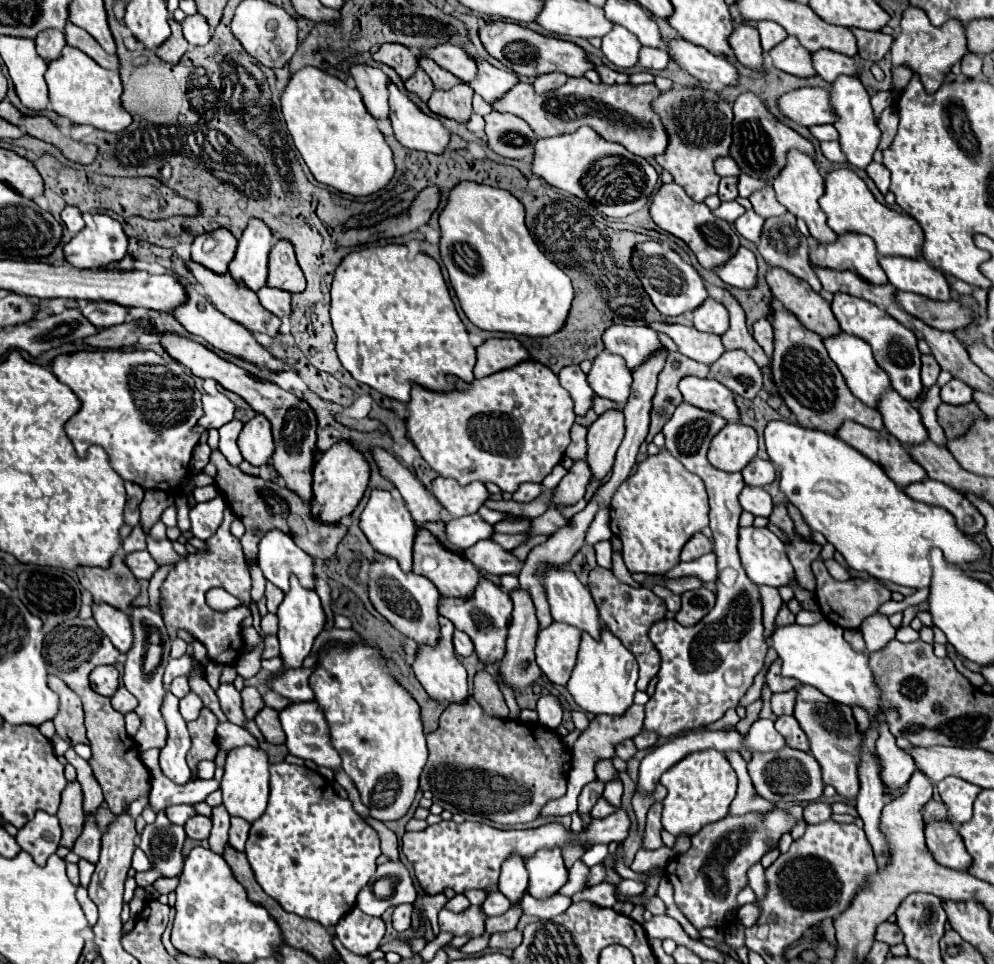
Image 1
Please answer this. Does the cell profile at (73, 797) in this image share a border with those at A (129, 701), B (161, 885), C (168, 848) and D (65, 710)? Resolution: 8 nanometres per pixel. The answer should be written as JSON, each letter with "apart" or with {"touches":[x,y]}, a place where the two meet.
{"A":"apart","B":"apart","C":"apart","D":"apart"}

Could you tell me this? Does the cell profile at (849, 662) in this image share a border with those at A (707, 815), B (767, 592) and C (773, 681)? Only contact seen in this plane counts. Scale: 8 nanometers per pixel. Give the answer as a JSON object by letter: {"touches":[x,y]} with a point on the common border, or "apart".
{"A":"apart","B":{"touches":[770,632]},"C":{"touches":[787,676]}}

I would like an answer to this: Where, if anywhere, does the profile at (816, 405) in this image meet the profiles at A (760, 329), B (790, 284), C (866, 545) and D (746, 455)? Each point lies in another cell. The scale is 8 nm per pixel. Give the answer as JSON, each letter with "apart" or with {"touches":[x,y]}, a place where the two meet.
{"A":{"touches":[773,336]},"B":{"touches":[803,325]},"C":{"touches":[813,428]},"D":"apart"}

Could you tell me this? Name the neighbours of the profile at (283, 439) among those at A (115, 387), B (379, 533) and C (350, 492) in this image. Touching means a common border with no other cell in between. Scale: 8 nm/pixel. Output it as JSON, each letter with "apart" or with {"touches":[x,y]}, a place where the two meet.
{"A":{"touches":[181,363]},"B":"apart","C":{"touches":[311,485]}}

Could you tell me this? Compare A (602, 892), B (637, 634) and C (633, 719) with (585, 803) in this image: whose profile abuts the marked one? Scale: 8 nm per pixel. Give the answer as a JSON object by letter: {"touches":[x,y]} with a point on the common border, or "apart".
{"A":"apart","B":"apart","C":{"touches":[581,790]}}

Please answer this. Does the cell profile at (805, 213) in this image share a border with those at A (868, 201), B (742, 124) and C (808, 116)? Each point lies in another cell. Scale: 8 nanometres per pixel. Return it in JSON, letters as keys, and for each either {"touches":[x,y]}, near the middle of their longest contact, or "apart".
{"A":{"touches":[823,211]},"B":{"touches":[786,160]},"C":"apart"}

